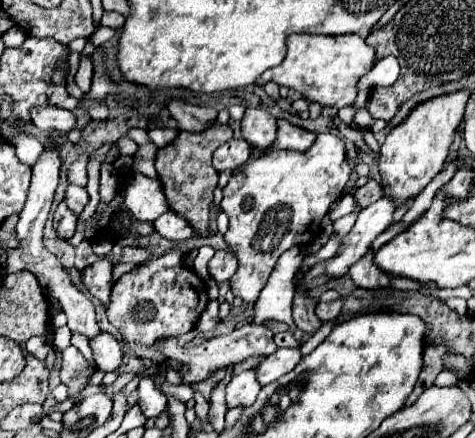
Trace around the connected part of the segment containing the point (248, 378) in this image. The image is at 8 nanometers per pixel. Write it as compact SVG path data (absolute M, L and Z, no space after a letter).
M253 369L233 375L231 381L227 383L227 407L229 409L237 405L249 407L257 399L259 389L261 385L257 383L257 375L253 375Z

